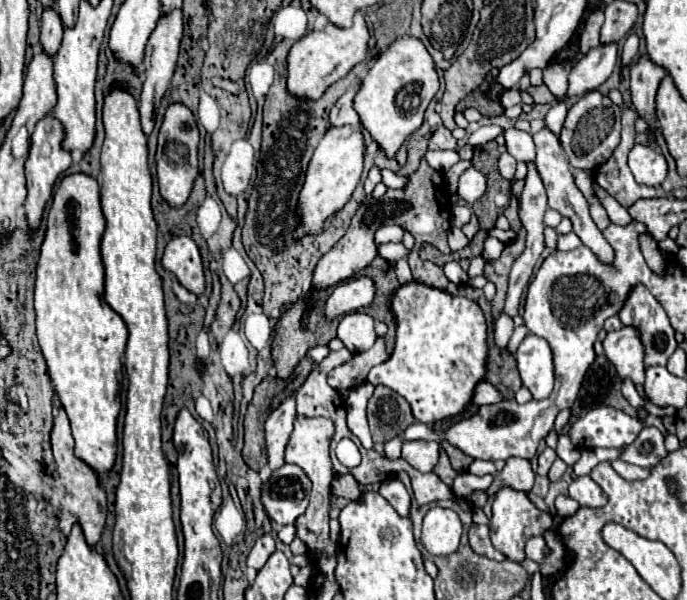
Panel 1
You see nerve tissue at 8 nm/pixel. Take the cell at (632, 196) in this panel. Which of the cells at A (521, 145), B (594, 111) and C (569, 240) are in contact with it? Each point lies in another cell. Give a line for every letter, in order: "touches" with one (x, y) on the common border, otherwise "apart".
A: apart
B: touches (618, 142)
C: apart

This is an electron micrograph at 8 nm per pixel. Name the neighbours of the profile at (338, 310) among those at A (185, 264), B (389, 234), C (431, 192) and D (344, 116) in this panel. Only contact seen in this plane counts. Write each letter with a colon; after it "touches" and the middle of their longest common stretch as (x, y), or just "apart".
A: apart
B: apart
C: touches (345, 280)
D: apart

